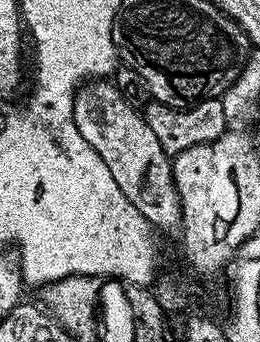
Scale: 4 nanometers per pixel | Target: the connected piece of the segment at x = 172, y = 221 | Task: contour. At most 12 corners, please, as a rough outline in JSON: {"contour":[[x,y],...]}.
{"contour":[[105,78],[73,121],[125,202],[154,229],[182,223],[173,161]]}

